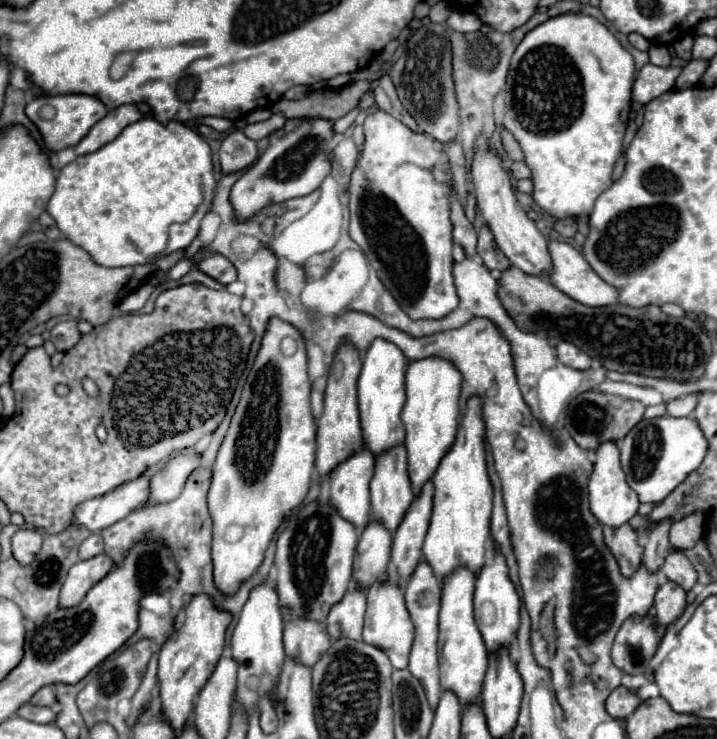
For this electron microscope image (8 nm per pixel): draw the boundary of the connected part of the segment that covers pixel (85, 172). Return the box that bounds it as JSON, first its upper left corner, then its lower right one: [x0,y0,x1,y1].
[47,117,215,265]

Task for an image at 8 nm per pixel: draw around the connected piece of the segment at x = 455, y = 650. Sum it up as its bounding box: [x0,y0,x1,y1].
[439,569,487,703]

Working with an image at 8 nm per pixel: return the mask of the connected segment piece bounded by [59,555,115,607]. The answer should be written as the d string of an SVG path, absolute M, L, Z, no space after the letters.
M105 555L87 559L87 561L79 561L77 565L73 565L61 587L59 607L77 607L83 601L85 593L97 581L101 581L113 569L113 565L115 563Z

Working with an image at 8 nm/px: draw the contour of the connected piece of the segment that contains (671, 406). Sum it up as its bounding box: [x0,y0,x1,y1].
[667,395,697,417]

